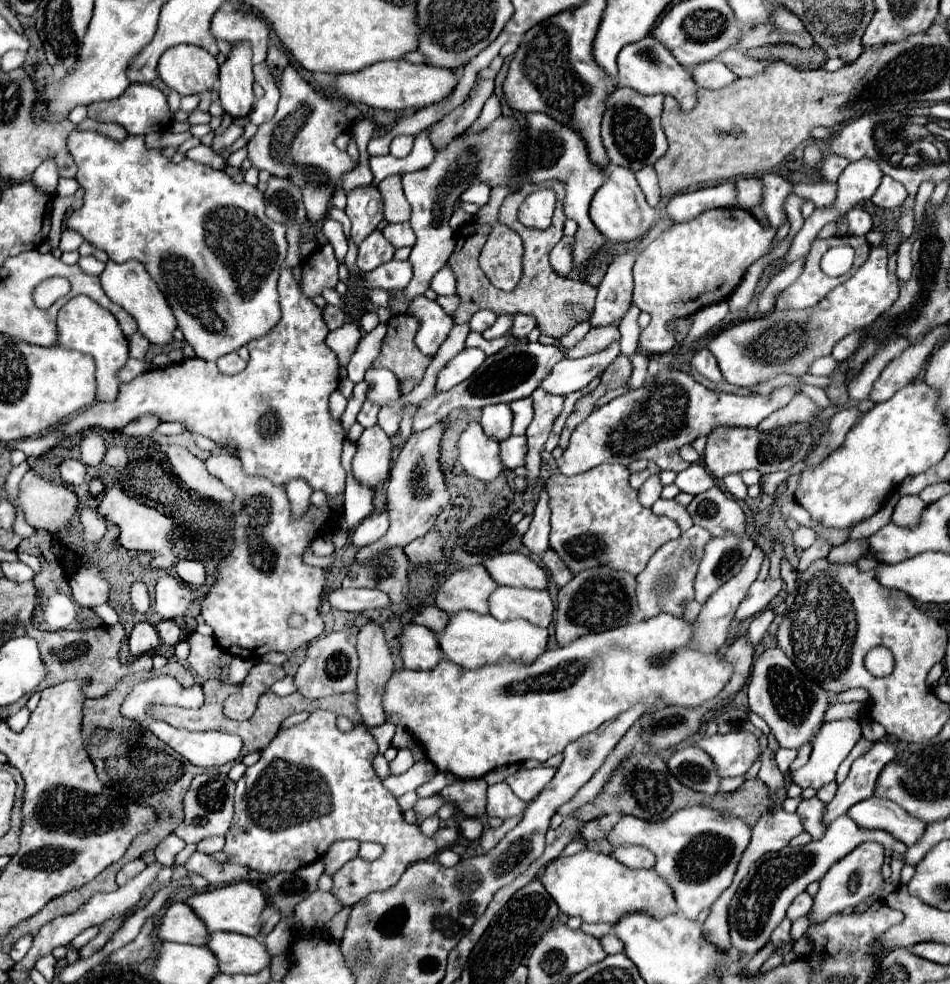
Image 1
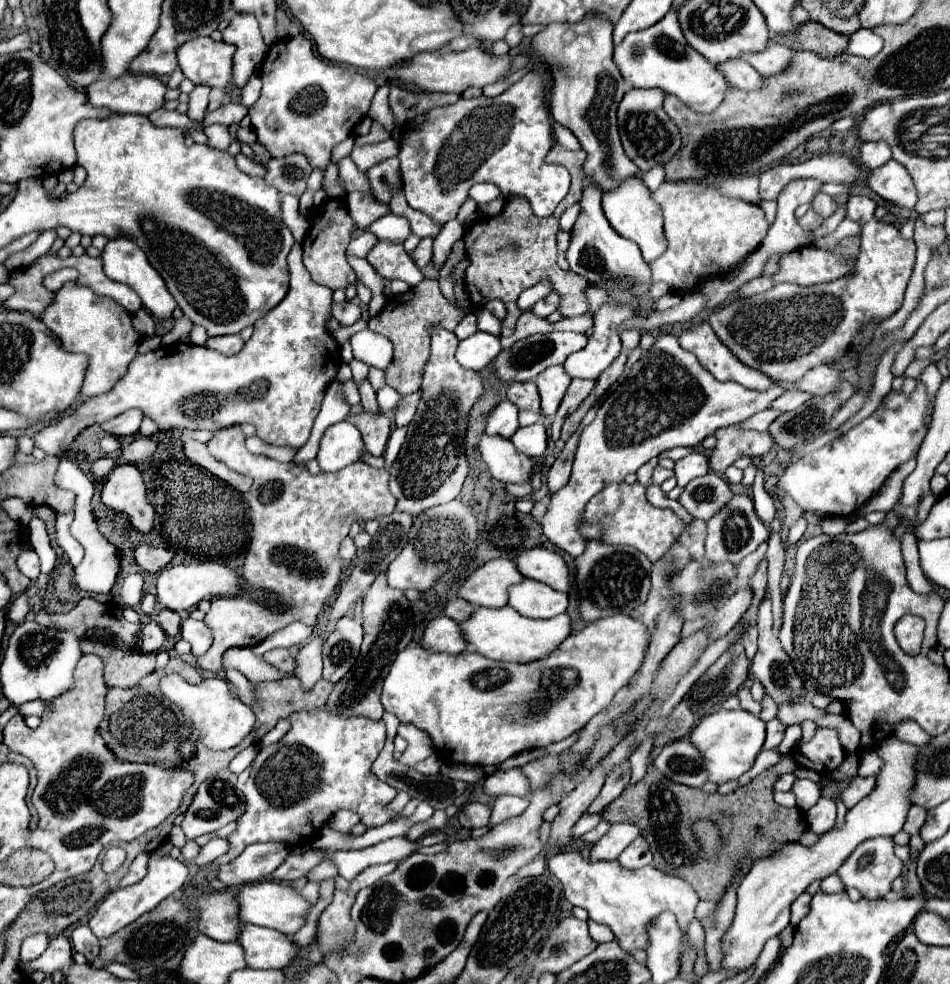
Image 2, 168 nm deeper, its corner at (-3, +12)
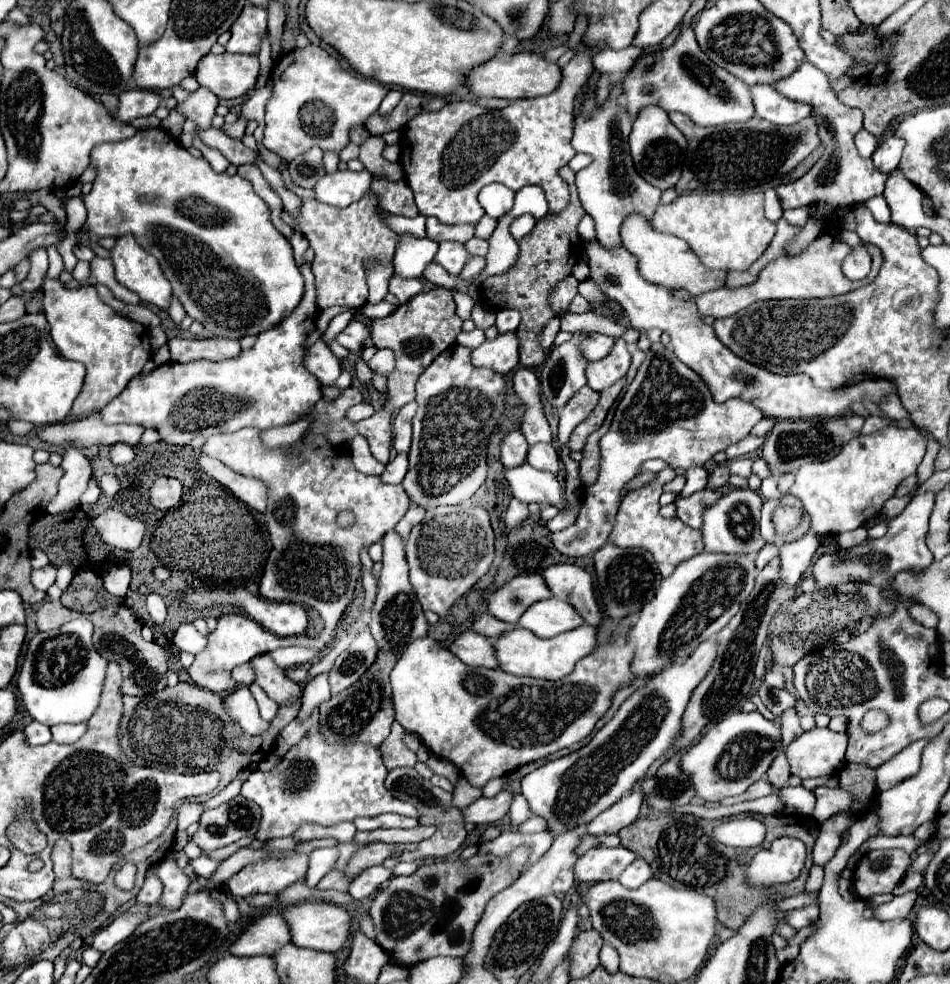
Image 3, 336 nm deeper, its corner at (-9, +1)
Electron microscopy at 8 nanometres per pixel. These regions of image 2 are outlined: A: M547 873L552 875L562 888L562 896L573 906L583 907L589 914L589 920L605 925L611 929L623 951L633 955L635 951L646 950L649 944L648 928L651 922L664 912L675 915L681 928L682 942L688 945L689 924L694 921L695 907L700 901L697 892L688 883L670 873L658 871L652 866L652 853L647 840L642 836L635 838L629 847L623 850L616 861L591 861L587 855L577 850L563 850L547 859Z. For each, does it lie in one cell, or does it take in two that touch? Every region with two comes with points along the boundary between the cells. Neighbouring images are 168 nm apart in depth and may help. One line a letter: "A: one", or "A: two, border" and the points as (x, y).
A: two, border (618, 859), (618, 862), (623, 867), (629, 869), (651, 864)

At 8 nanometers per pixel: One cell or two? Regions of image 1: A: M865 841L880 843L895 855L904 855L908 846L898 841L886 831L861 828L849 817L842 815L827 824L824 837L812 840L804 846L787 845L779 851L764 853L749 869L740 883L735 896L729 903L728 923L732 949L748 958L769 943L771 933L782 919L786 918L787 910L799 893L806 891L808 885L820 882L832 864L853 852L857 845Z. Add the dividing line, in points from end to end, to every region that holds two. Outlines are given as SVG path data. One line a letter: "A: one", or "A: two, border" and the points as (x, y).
A: one

